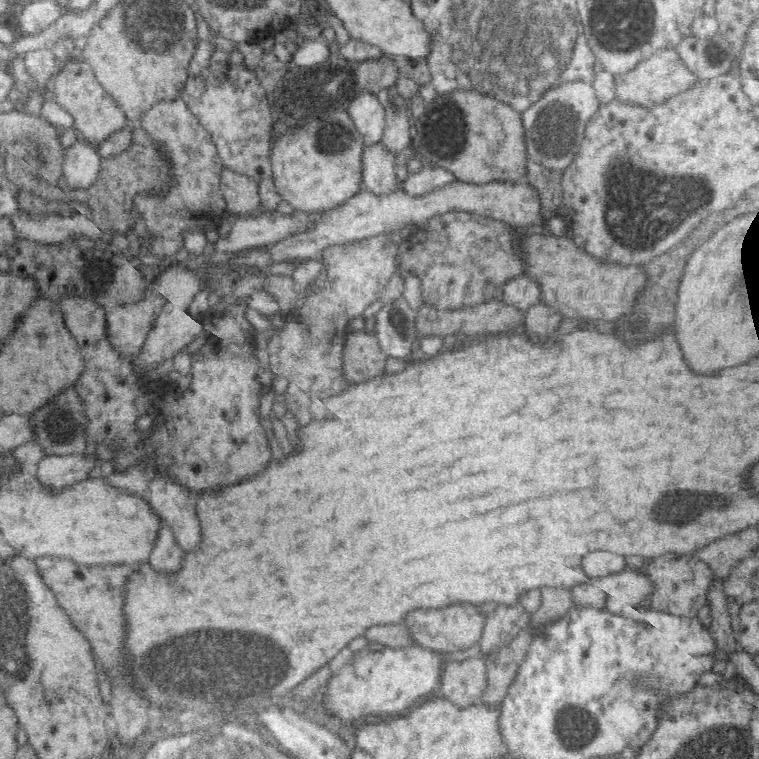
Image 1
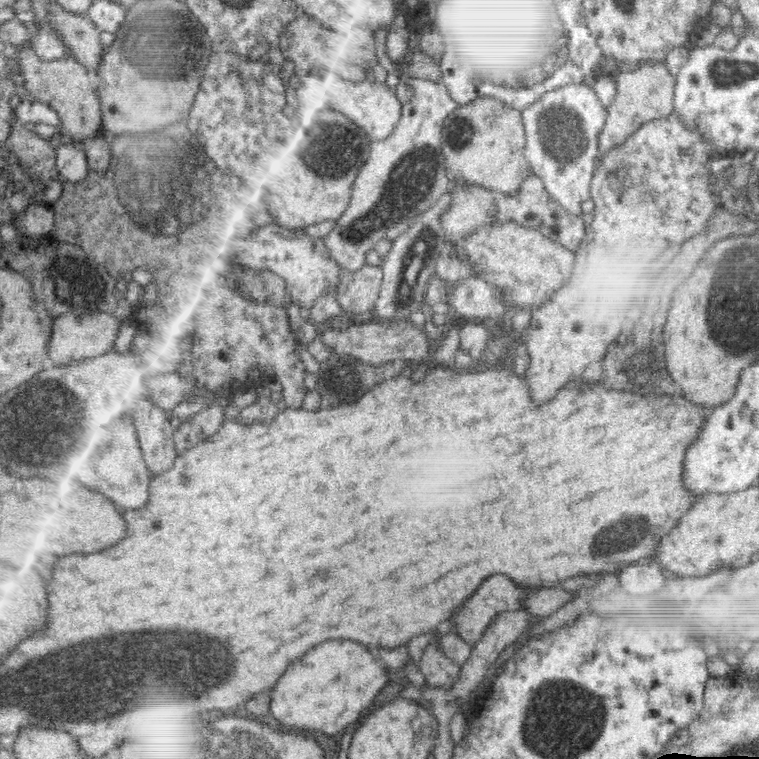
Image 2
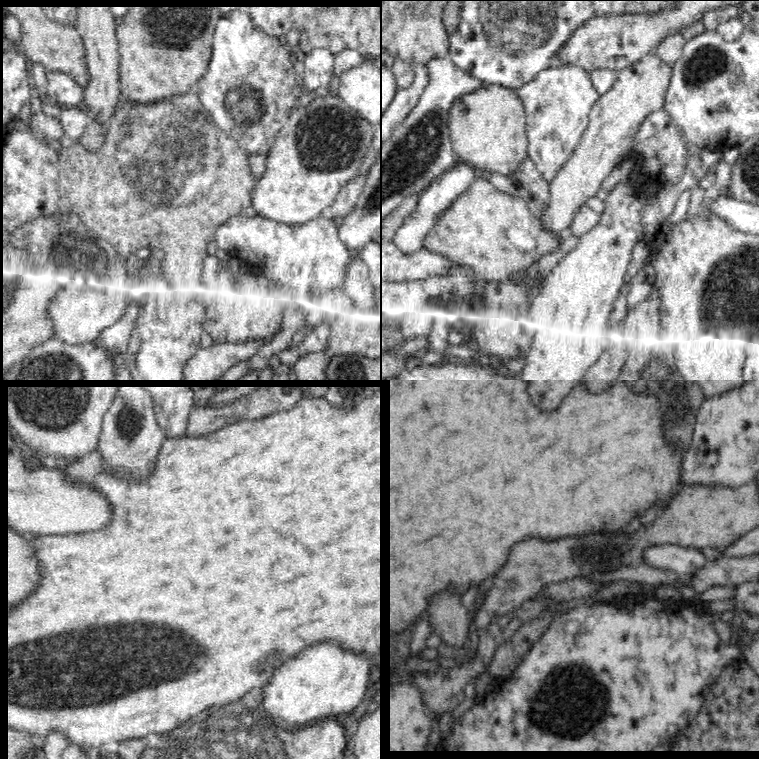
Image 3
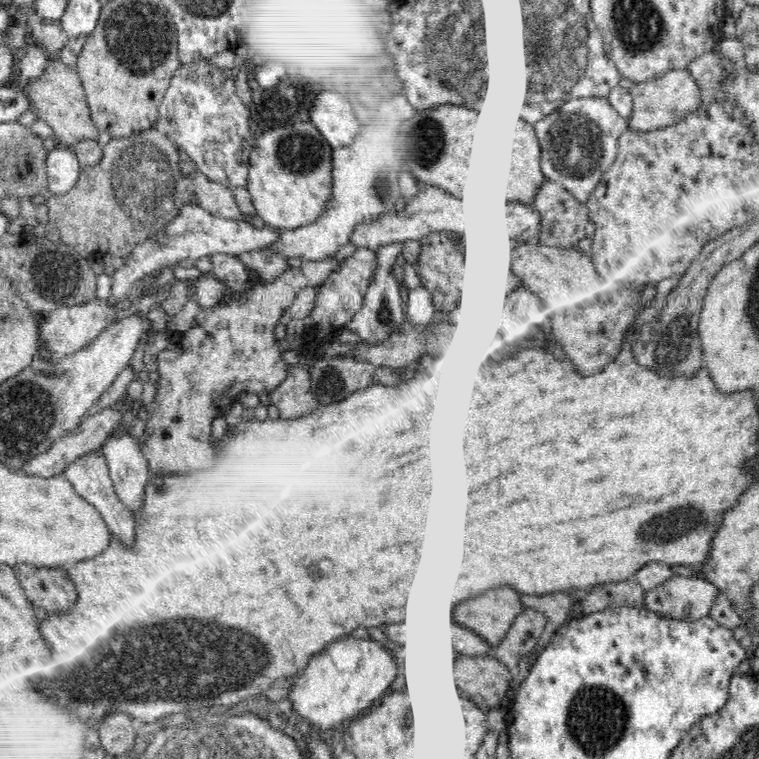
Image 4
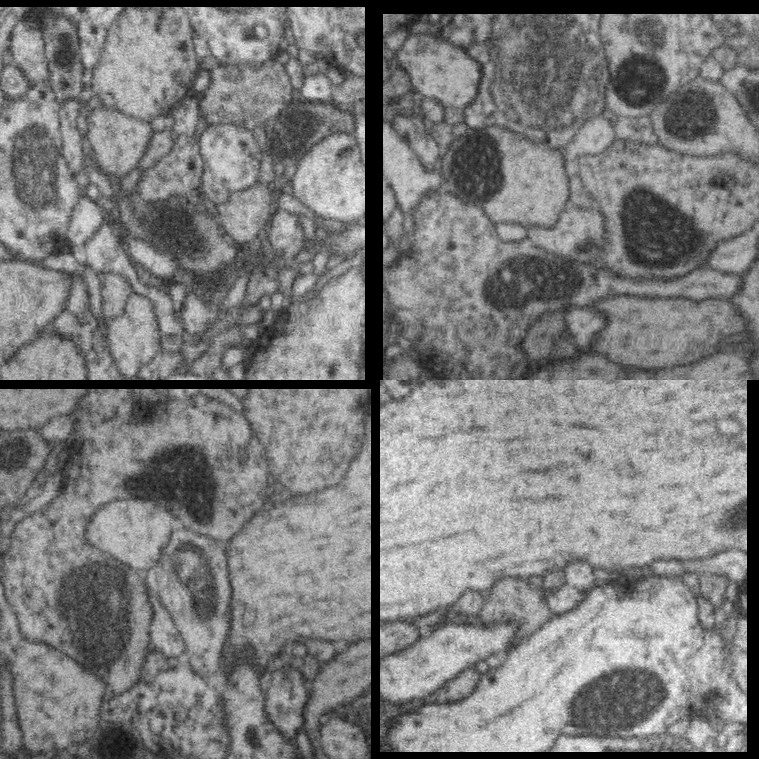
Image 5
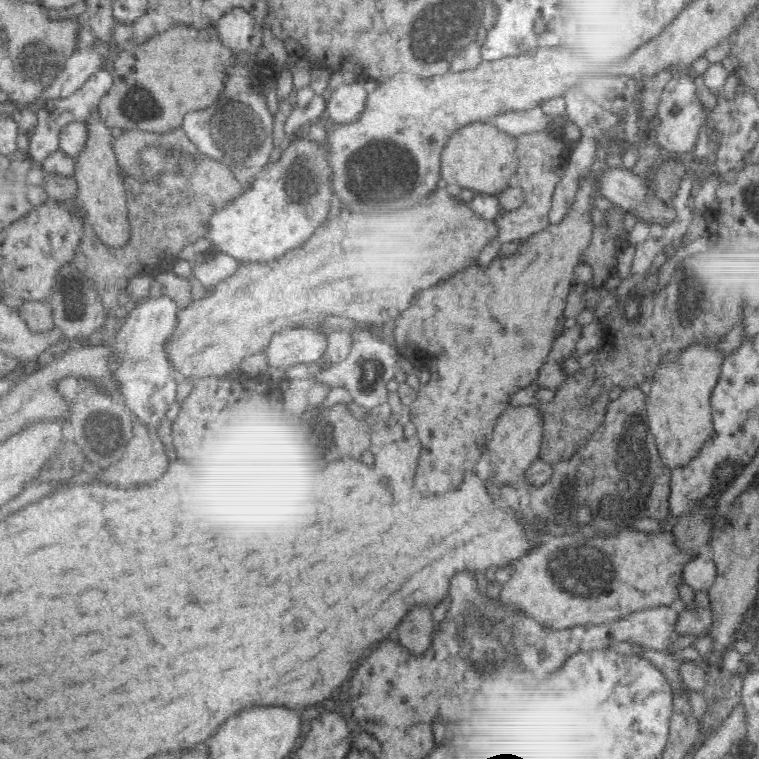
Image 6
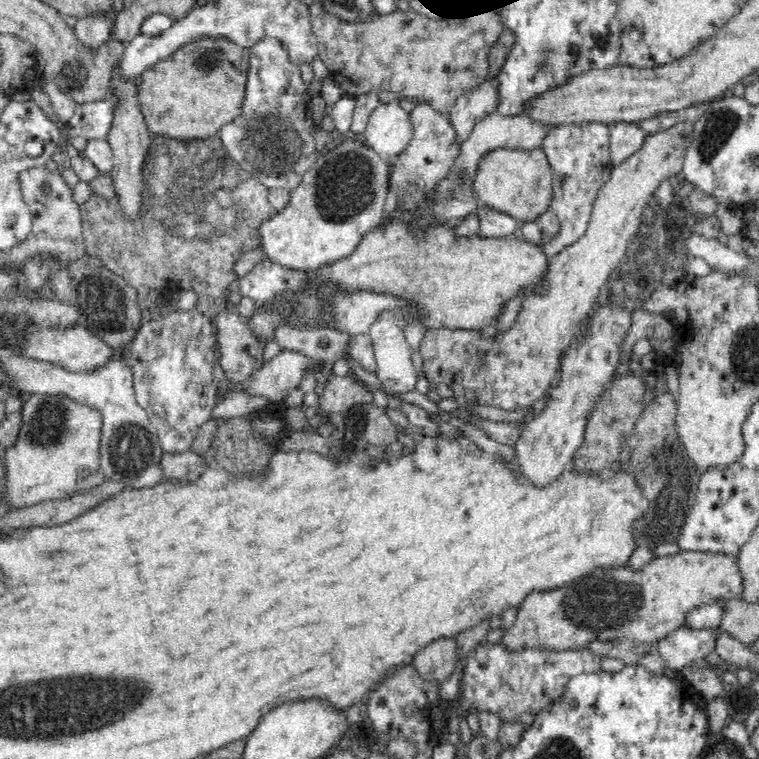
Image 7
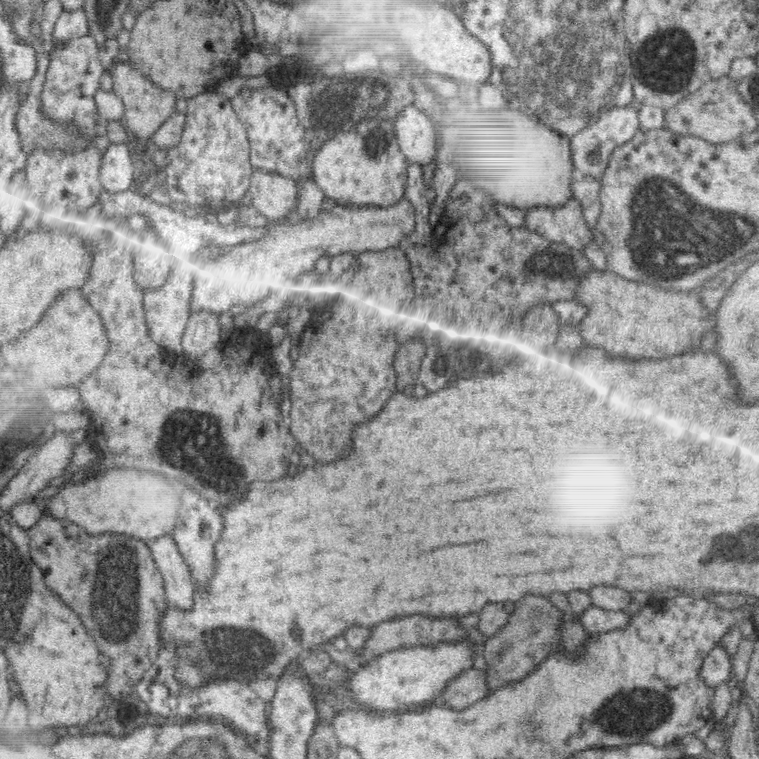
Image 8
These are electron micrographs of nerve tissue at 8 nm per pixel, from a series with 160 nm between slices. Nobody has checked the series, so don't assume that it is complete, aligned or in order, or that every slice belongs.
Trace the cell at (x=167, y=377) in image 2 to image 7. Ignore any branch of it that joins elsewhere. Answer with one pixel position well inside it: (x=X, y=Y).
(x=286, y=373)

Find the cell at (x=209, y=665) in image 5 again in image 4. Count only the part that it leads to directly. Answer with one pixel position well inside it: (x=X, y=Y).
(x=129, y=472)

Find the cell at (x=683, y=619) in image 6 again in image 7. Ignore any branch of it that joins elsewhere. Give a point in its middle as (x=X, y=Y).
(x=745, y=622)

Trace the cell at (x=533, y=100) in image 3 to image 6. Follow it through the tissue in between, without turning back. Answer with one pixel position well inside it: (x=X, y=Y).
(x=543, y=155)

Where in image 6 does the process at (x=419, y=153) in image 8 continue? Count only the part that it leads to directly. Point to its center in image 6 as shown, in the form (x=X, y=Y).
(x=347, y=103)

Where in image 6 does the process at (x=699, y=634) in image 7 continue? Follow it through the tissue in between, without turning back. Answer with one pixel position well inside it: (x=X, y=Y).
(x=485, y=658)

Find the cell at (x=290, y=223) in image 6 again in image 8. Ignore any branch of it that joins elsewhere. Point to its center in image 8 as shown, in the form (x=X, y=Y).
(x=364, y=166)

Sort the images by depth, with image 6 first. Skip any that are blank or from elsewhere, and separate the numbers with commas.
6, 7, 3, 2, 4, 1, 8, 5

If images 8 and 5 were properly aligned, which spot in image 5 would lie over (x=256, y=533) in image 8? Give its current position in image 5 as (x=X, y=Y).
(x=235, y=559)

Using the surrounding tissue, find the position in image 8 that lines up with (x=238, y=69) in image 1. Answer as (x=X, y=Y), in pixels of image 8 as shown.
(x=281, y=73)

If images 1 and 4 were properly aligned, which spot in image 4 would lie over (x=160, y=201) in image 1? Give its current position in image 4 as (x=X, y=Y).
(x=145, y=211)

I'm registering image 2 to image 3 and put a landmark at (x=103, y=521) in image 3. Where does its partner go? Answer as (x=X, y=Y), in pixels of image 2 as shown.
(x=88, y=539)

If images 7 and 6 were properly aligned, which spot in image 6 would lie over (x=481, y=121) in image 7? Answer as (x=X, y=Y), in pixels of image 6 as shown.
(x=448, y=99)

